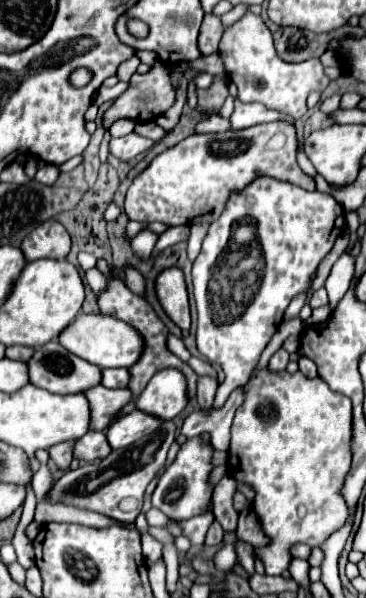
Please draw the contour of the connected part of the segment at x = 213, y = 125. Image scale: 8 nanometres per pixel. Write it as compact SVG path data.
M210 116L210 118L204 118L198 126L196 126L196 132L198 134L204 134L204 132L224 132L230 128L230 120L228 118L222 118L222 116Z

